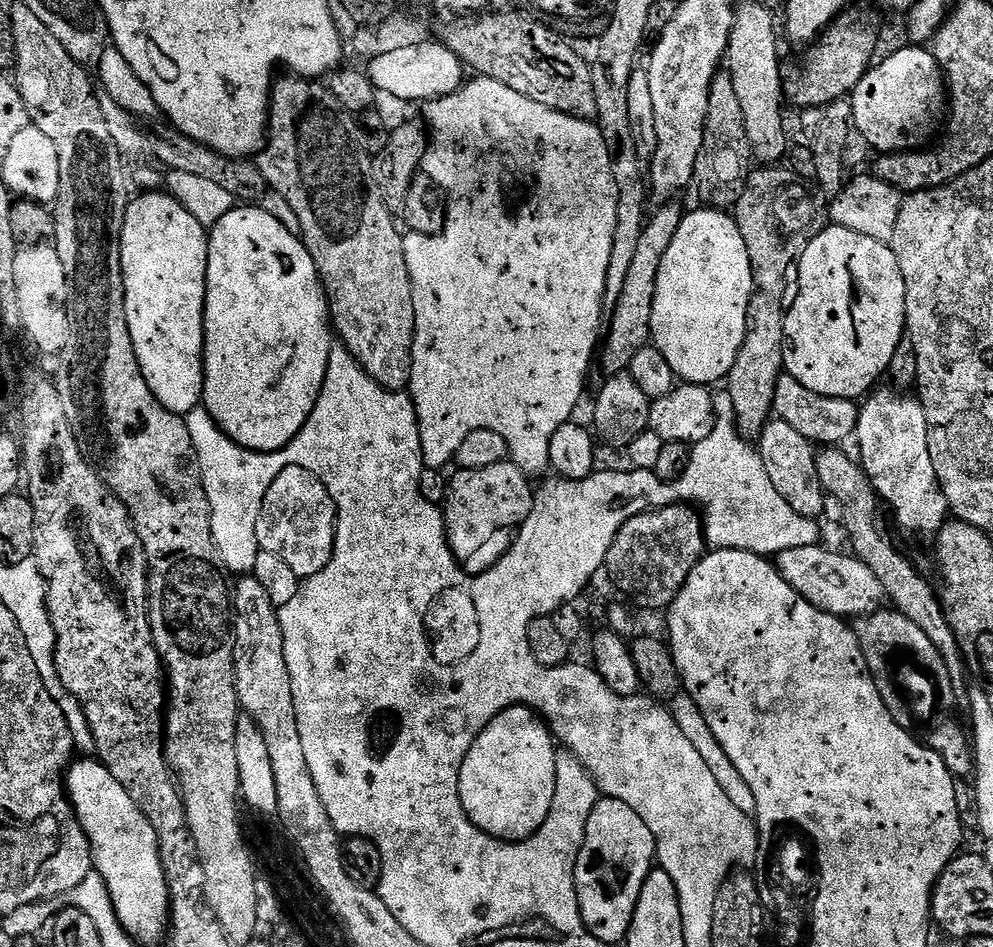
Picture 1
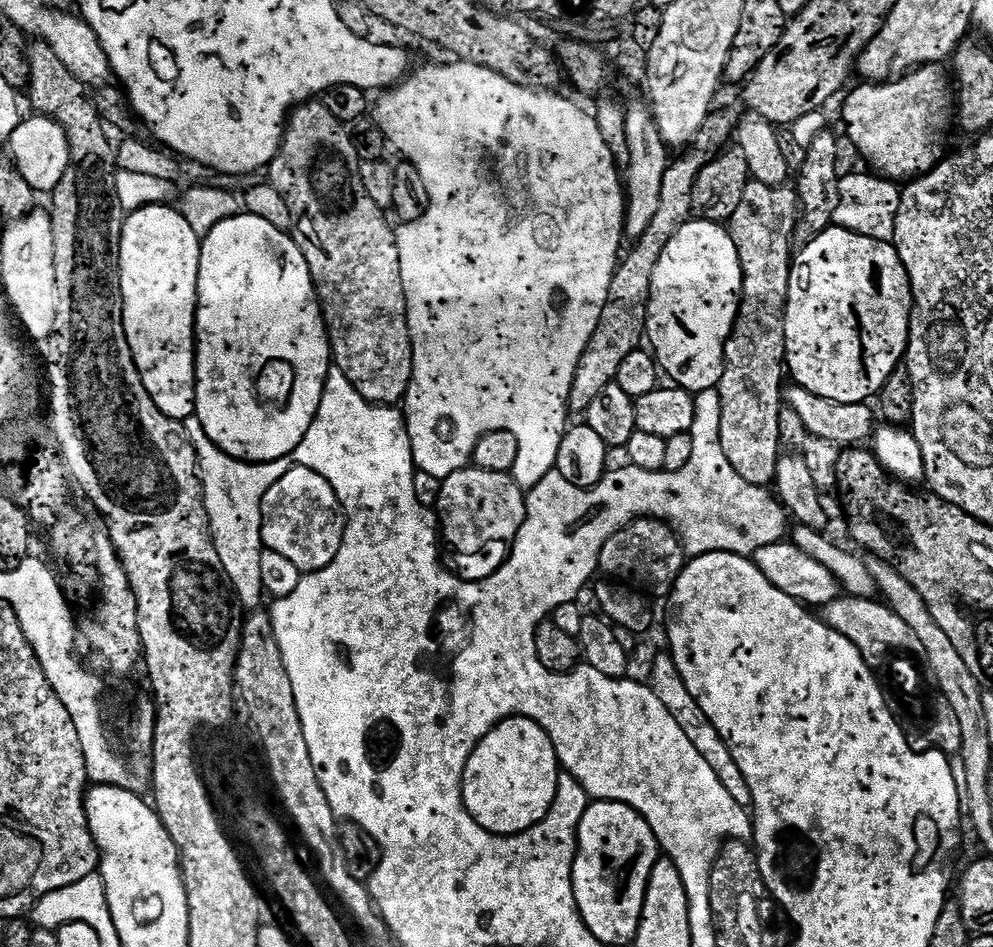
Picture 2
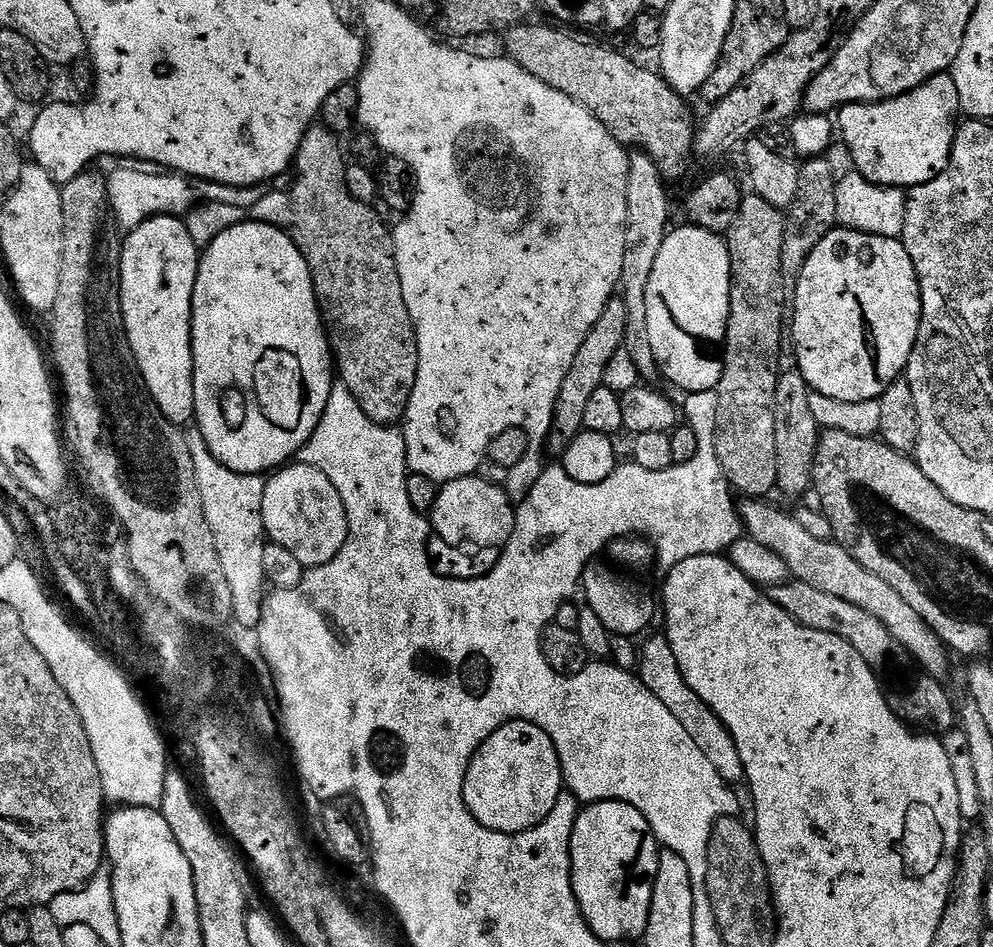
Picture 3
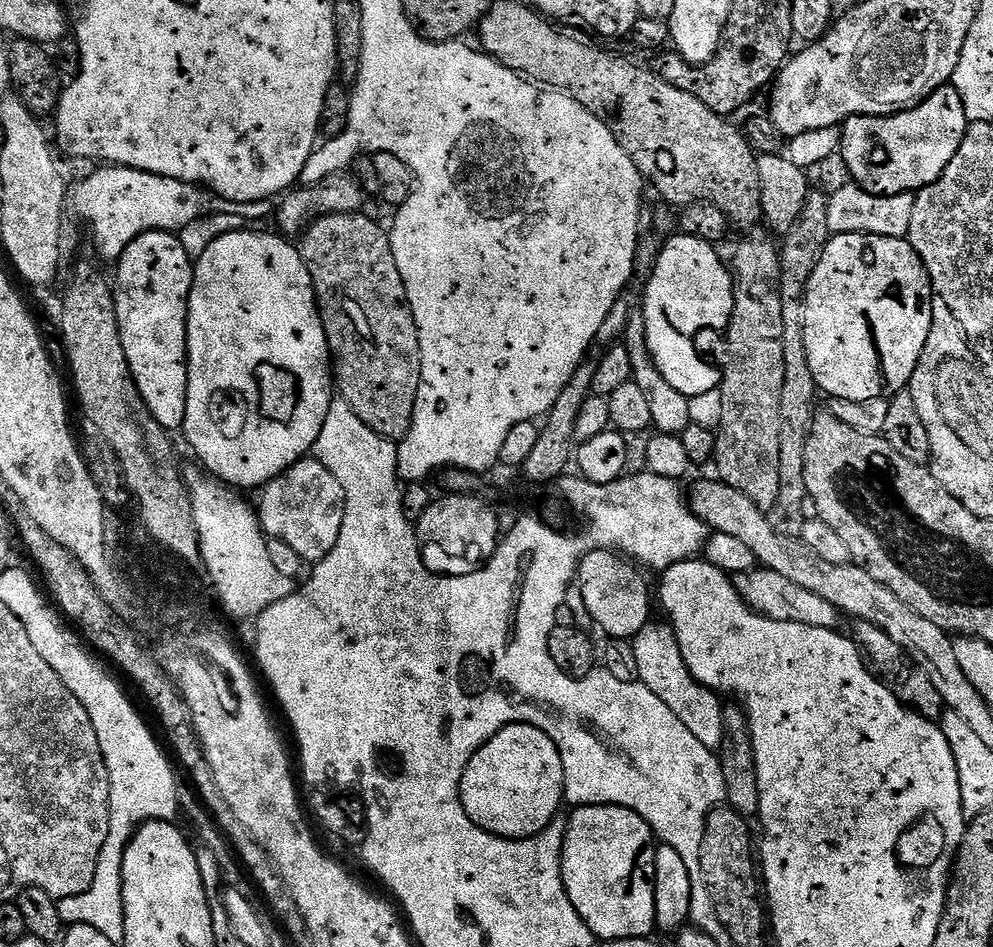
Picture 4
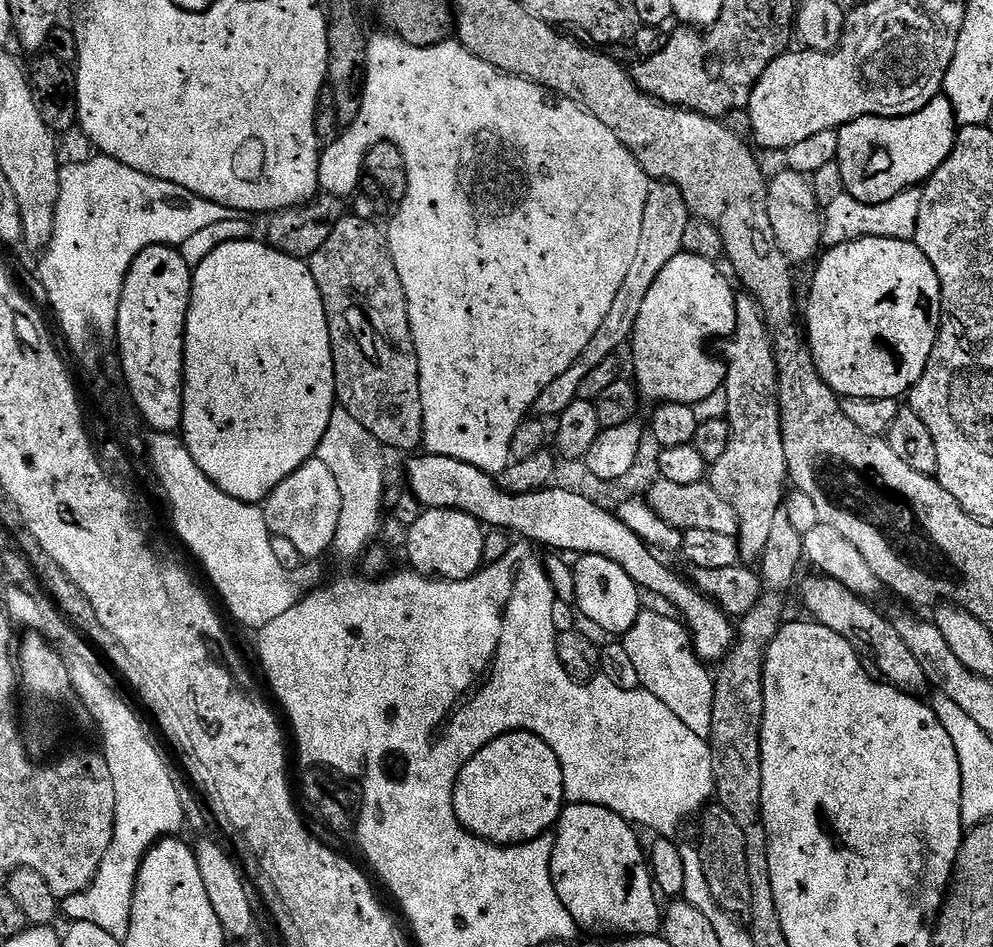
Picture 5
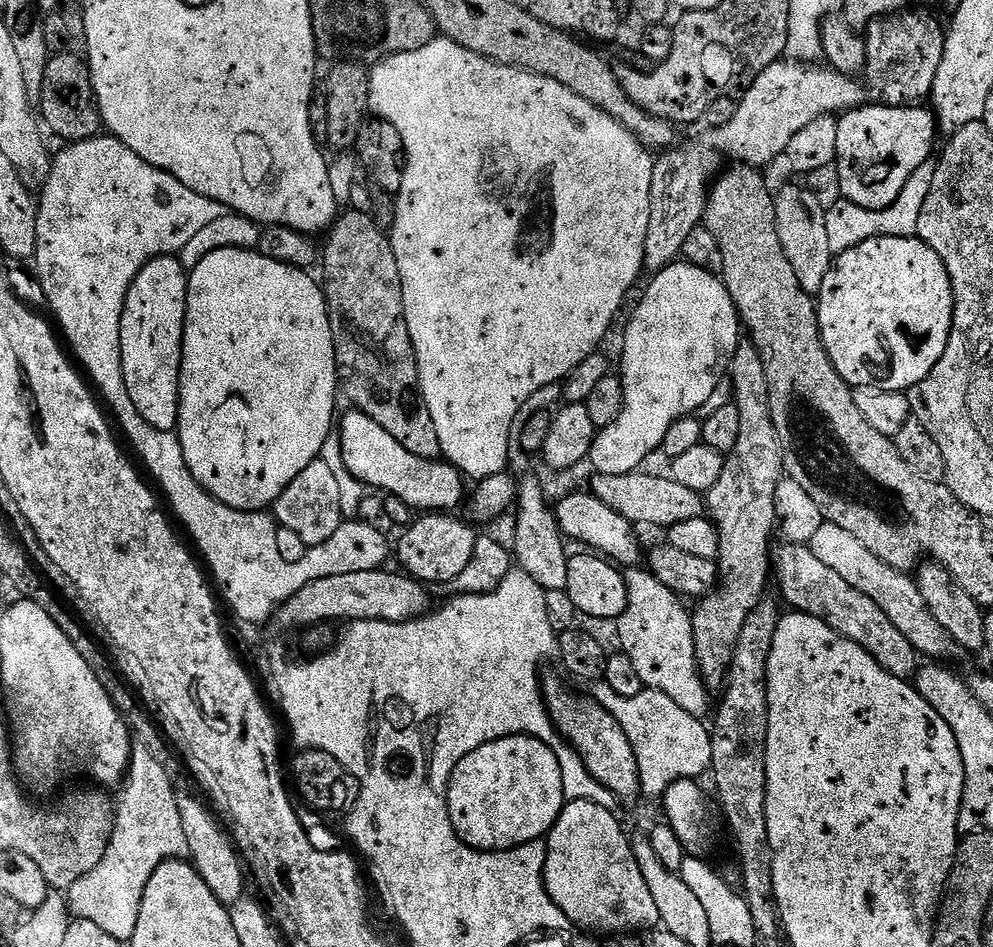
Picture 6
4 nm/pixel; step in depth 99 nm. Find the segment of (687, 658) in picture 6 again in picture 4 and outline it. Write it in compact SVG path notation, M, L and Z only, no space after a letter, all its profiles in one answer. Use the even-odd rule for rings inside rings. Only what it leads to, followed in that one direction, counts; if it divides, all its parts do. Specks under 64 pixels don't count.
M650 622L638 635L631 639L635 661L638 662L639 683L645 684L670 710L674 710L674 718L702 742L702 746L716 750L724 741L724 709L720 704L721 697L700 684L690 674L686 662L682 662L682 650L678 646L676 633L667 623Z

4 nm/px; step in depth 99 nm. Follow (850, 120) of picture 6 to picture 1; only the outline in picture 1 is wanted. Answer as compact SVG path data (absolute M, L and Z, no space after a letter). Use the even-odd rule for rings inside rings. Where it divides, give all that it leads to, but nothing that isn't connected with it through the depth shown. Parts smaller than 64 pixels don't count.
M924 46L907 47L890 53L884 61L881 59L873 63L862 82L858 82L858 86L850 94L854 128L861 131L870 148L880 154L923 149L929 143L927 140L932 135L937 135L946 116L946 81L935 54Z

